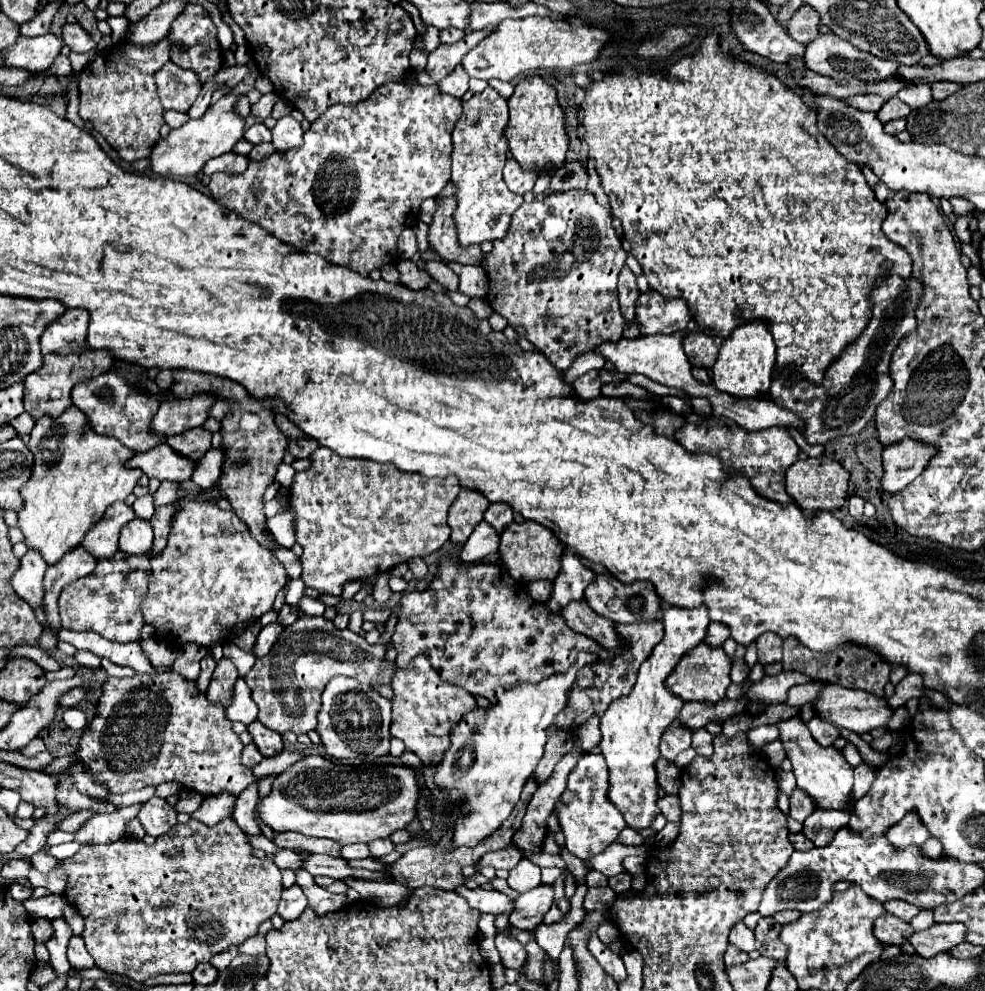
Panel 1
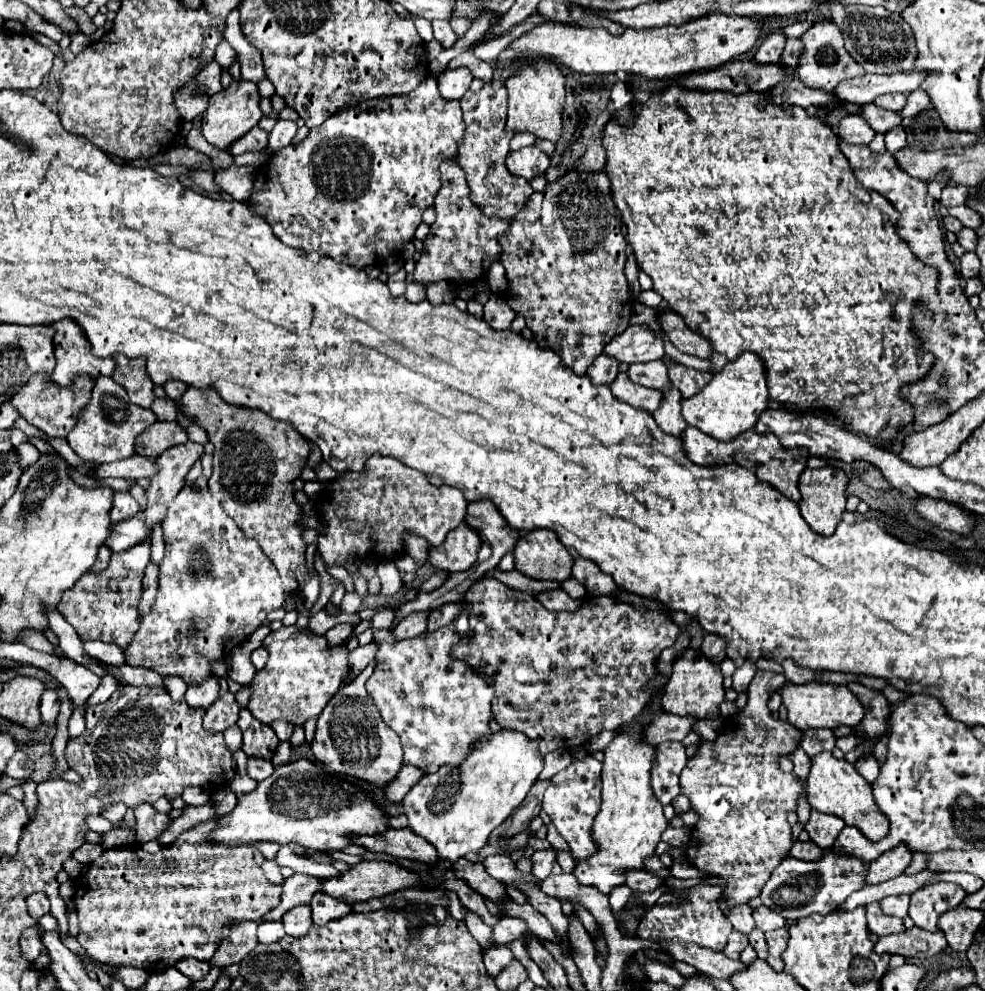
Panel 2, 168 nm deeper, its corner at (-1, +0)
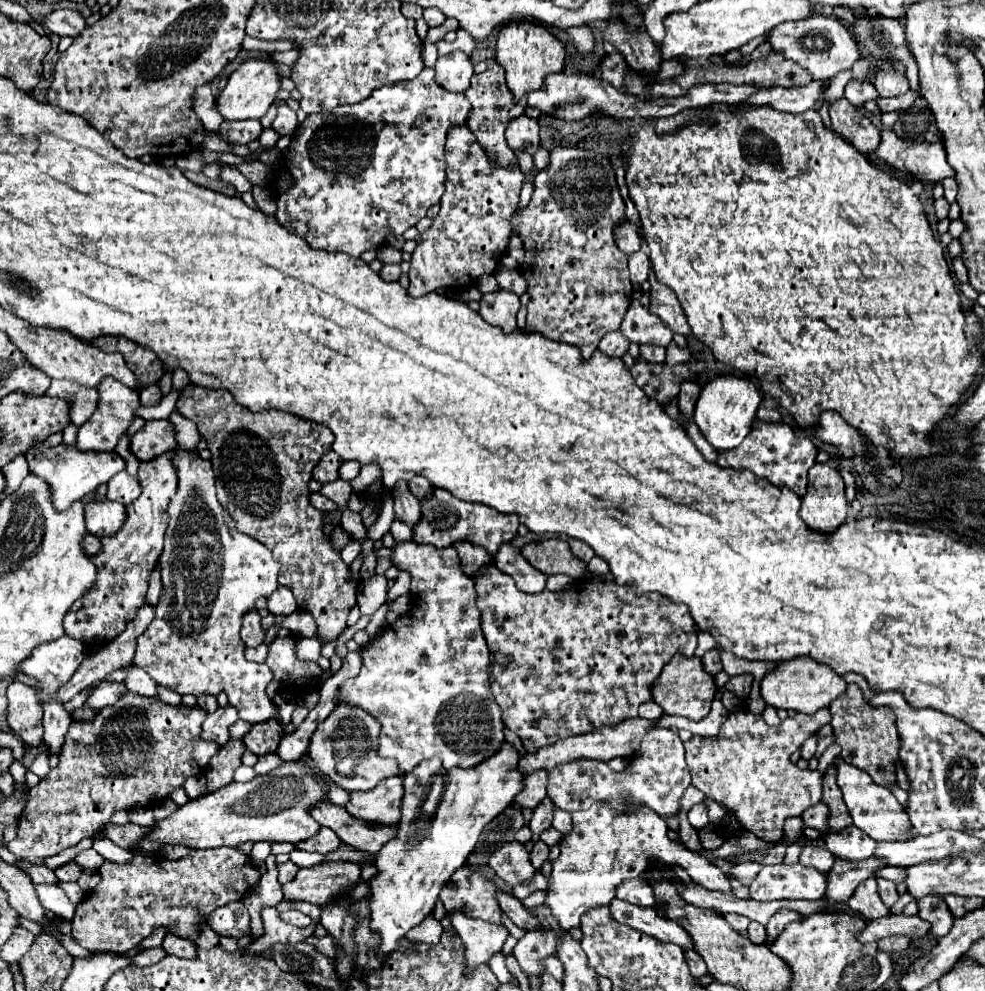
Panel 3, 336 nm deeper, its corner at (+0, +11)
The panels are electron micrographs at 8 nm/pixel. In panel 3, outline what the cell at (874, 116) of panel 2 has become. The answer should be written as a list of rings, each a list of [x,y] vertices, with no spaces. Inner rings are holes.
[[[849,82],[845,86],[845,94],[843,94],[849,102],[853,102],[855,108],[861,108],[867,100],[877,100],[879,94],[877,90],[873,90],[873,84],[867,82]]]

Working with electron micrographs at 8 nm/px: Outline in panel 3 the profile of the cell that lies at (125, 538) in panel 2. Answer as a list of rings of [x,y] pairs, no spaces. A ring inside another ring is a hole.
[[[95,500],[85,508],[87,530],[99,538],[113,536],[125,524],[127,512],[123,504],[109,502],[109,500]]]

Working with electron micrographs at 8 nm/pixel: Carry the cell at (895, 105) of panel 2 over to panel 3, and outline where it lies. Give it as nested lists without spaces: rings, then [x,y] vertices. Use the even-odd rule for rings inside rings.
[[[893,68],[879,70],[873,84],[875,84],[879,96],[899,96],[899,94],[905,94],[909,90],[905,74],[897,72]]]

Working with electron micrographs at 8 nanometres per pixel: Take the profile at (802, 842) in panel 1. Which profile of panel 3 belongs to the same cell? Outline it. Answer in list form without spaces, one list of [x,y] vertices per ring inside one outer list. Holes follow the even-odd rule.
[[[805,844],[803,850],[801,850],[799,862],[801,862],[803,866],[813,866],[813,868],[817,868],[817,870],[829,872],[831,866],[833,866],[833,862],[835,862],[835,858],[833,858],[833,854],[829,854],[829,850],[825,850],[823,846]]]

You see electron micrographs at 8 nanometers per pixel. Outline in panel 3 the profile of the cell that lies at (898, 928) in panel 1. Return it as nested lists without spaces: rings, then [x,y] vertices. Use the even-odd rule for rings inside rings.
[[[869,878],[861,886],[857,886],[857,890],[849,898],[847,906],[853,912],[859,912],[865,920],[877,920],[883,916],[891,916],[891,910],[877,896],[877,882],[873,878]]]

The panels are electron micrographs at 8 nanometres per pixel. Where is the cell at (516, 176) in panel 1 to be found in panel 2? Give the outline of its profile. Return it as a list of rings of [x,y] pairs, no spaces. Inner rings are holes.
[[[530,145],[518,151],[510,151],[506,157],[506,167],[512,175],[518,175],[530,181],[536,175],[542,175],[550,167],[550,159],[536,145]]]

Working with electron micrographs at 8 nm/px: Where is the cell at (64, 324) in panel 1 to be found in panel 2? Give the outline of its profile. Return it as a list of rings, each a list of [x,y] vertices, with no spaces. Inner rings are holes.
[[[70,319],[58,321],[54,325],[54,353],[56,353],[56,369],[52,373],[52,381],[56,385],[70,385],[76,377],[88,375],[90,379],[98,379],[100,375],[112,377],[116,369],[116,361],[112,357],[108,359],[96,359],[90,353],[90,343],[84,337],[82,329]]]

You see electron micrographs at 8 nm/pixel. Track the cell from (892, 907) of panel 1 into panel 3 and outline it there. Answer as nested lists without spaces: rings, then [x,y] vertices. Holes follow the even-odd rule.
[[[877,878],[877,884],[879,884],[879,896],[881,896],[881,900],[885,902],[885,906],[891,908],[899,900],[895,884],[889,882],[889,880],[885,880],[885,878]]]

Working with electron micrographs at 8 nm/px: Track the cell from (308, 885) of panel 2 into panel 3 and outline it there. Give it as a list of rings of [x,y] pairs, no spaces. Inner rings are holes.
[[[291,860],[285,864],[277,864],[277,870],[279,870],[279,882],[291,882],[297,874],[297,866]]]

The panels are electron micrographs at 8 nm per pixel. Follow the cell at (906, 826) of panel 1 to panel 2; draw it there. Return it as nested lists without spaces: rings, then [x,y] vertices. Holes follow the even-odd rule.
[[[898,845],[892,851],[886,851],[882,857],[878,857],[878,861],[872,861],[868,865],[868,873],[866,873],[866,883],[868,885],[878,885],[884,883],[892,877],[898,877],[904,873],[904,869],[910,865],[912,861],[912,853],[906,845]]]

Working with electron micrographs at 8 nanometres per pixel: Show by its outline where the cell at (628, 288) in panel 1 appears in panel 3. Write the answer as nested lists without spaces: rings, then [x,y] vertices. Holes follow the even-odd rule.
[[[623,222],[617,228],[617,244],[621,248],[621,252],[625,254],[635,254],[641,248],[641,236],[639,236],[639,228],[631,222]]]

